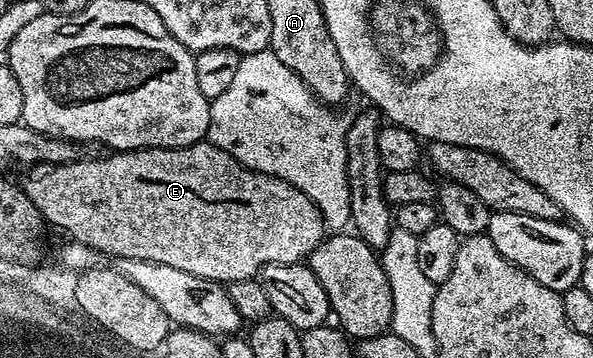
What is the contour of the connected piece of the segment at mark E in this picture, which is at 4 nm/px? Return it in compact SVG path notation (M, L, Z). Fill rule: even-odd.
M209 140L197 141L183 149L131 149L129 151L114 151L105 157L99 155L85 161L73 161L63 165L36 165L29 170L24 180L24 188L28 199L40 211L43 222L47 226L55 225L67 233L70 241L78 241L87 245L99 255L111 253L114 259L144 259L152 263L165 263L168 267L176 267L176 271L188 271L188 275L200 275L200 279L208 279L219 283L231 281L253 281L266 265L296 265L305 262L310 252L327 236L328 230L320 211L292 183L284 183L284 179L276 179L272 175L258 173L255 169L244 167L228 151L220 151L220 147L211 145Z

